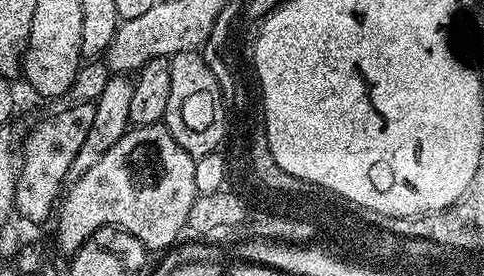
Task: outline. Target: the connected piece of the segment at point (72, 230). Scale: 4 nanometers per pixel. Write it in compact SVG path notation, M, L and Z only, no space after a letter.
M160 123L128 128L127 134L117 139L117 143L113 143L113 147L109 147L109 151L105 151L105 155L101 155L101 159L97 159L97 163L85 171L85 175L70 182L69 188L62 194L57 209L59 222L55 225L56 247L64 255L70 255L82 247L93 231L112 225L114 229L123 229L133 235L149 251L170 249L180 240L179 232L188 228L190 207L197 196L194 185L195 163L196 158L190 157L176 143L166 125Z

